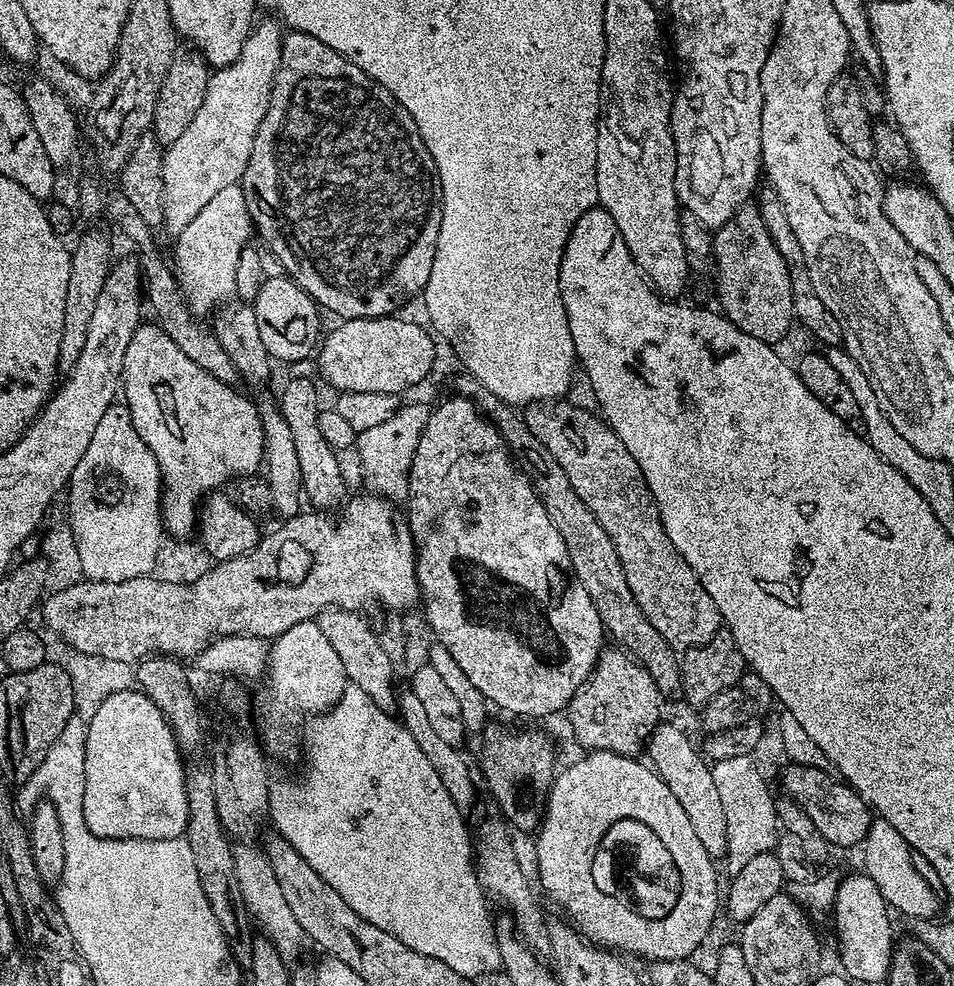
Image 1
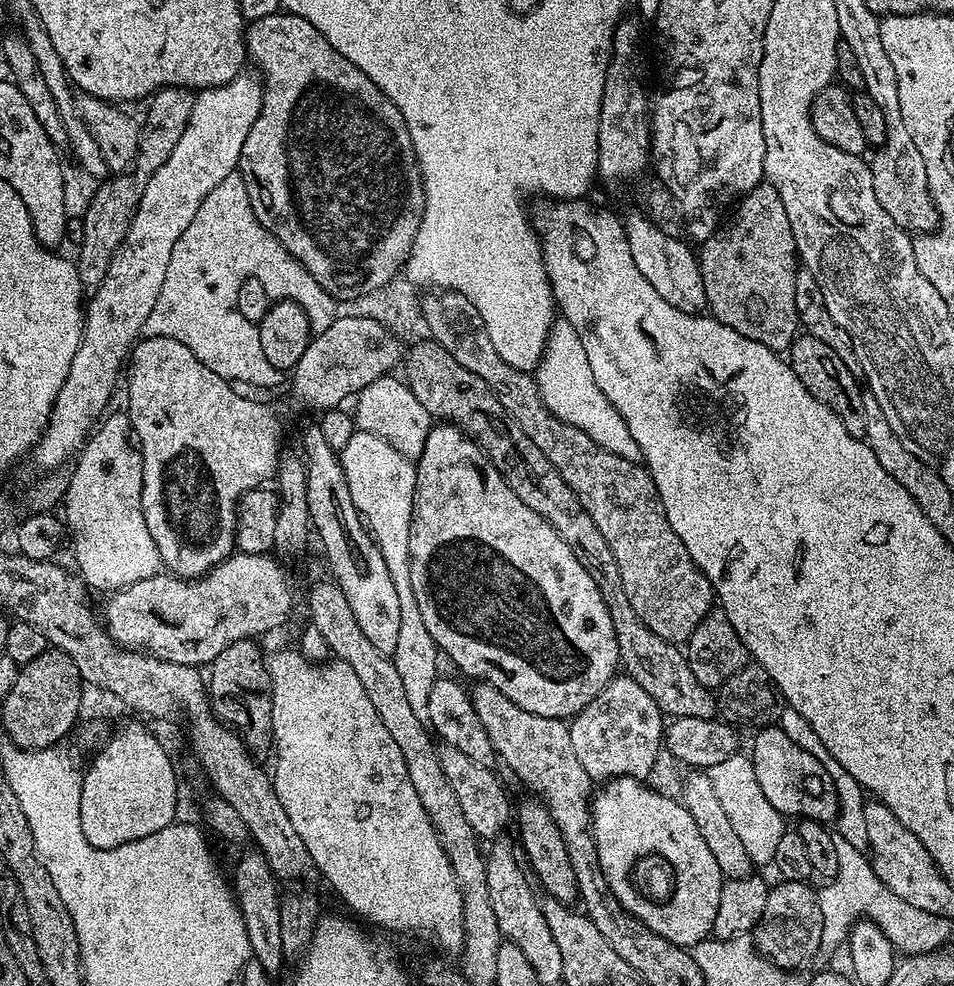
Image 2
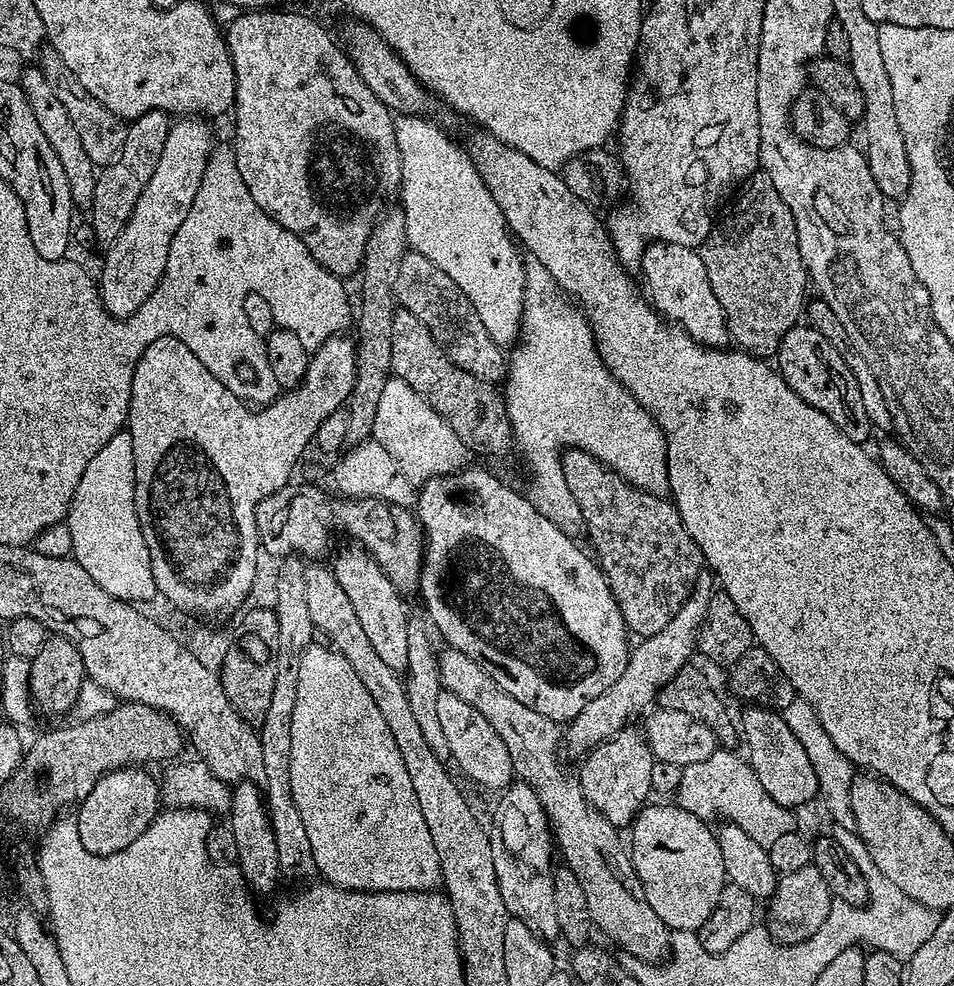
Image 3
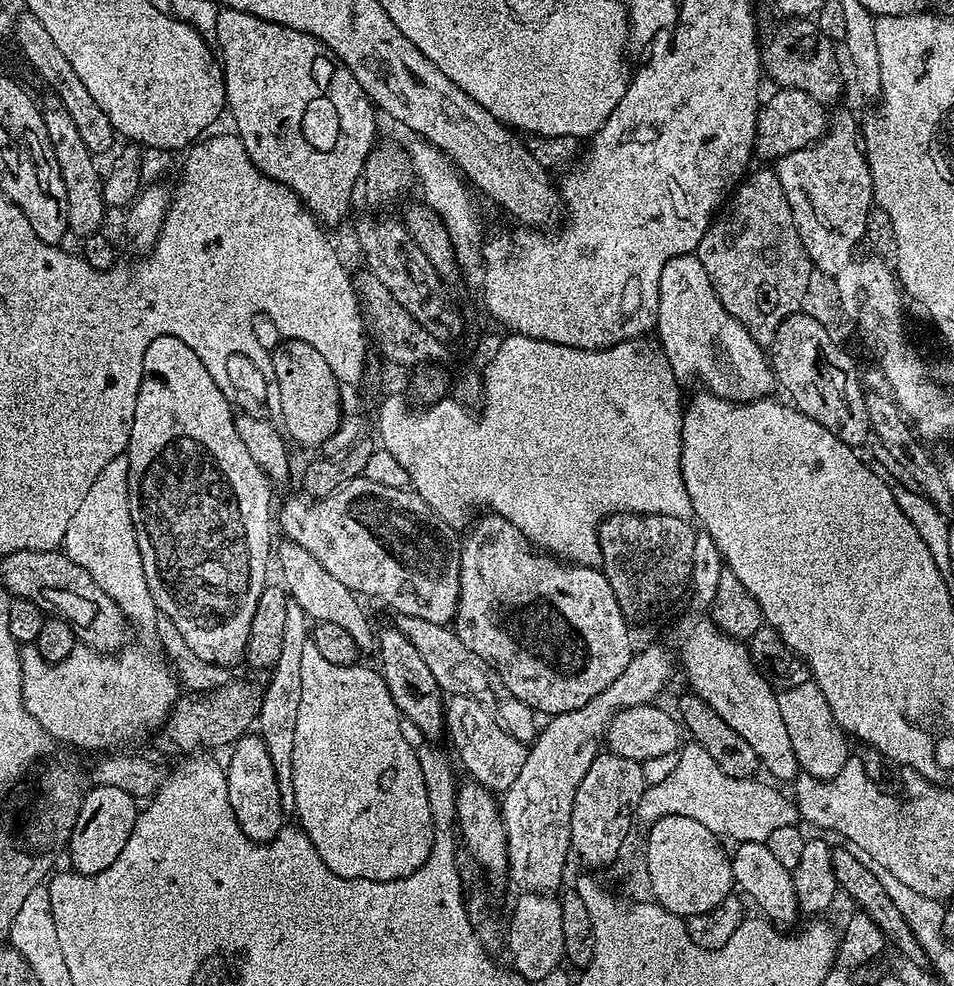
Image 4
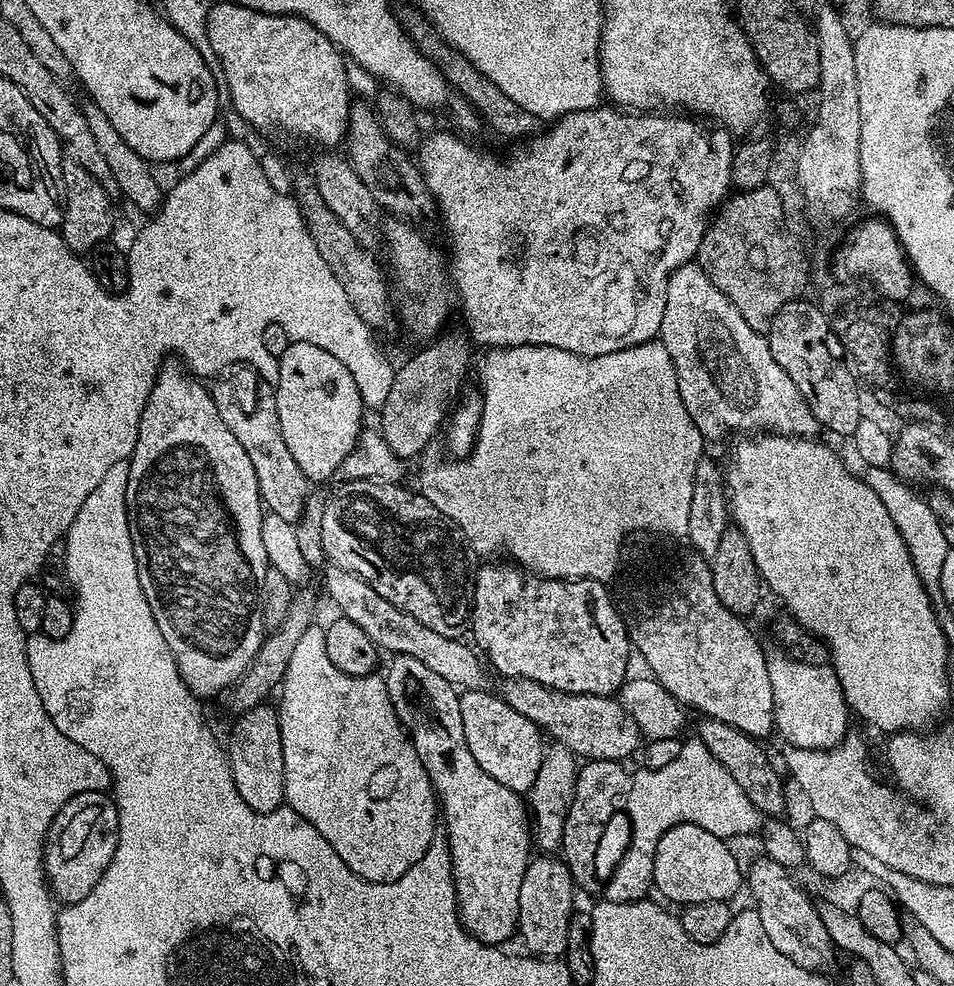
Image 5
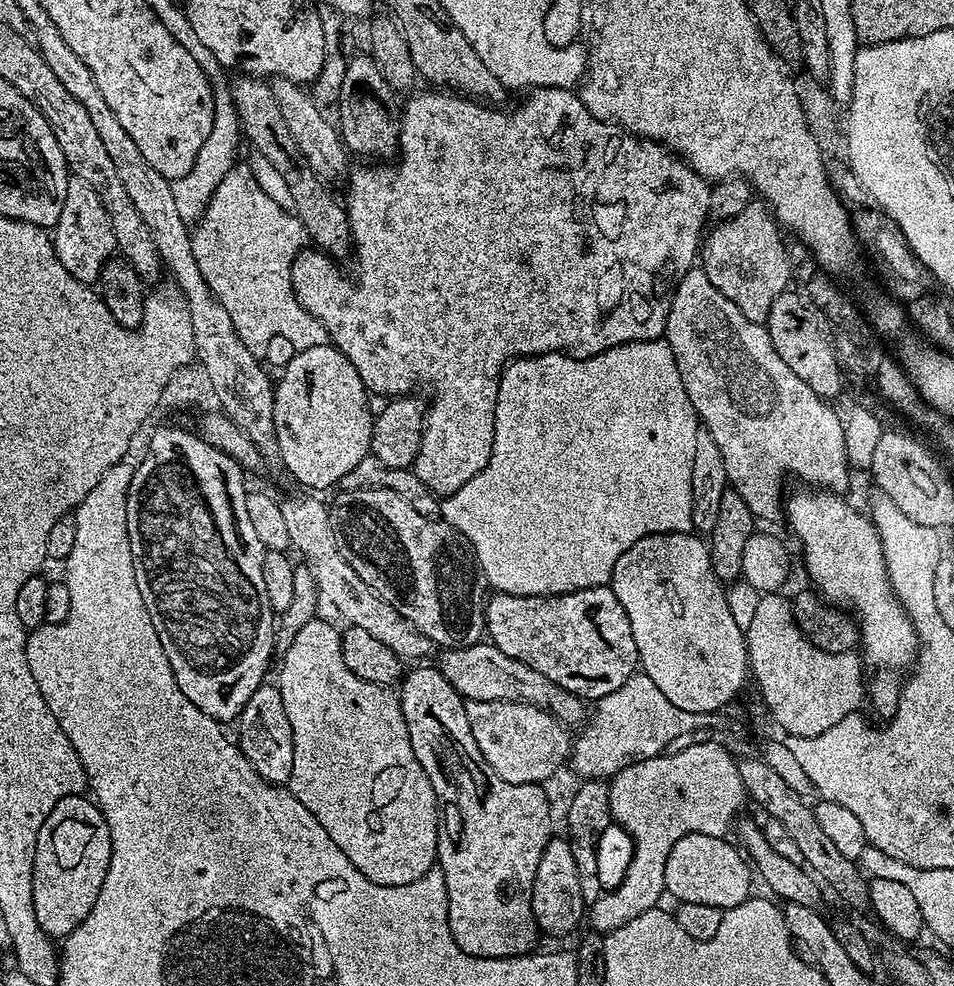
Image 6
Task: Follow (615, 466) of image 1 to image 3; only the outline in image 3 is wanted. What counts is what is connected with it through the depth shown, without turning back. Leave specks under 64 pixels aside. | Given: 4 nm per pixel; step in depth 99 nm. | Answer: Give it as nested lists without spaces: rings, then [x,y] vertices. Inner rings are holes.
[[[410,256],[404,262],[404,279],[400,280],[399,292],[399,307],[414,314],[414,318],[418,318],[418,322],[430,330],[434,342],[444,349],[454,366],[466,370],[466,374],[474,374],[474,378],[479,380],[503,381],[508,370],[505,349],[490,338],[478,314],[466,307],[448,277],[428,264],[428,261]],[[565,451],[561,455],[560,465],[566,480],[566,490],[570,490],[572,495],[572,504],[584,519],[594,559],[608,579],[629,633],[636,638],[658,634],[658,630],[664,629],[670,623],[670,618],[682,610],[682,604],[691,594],[704,564],[704,556],[698,550],[694,538],[690,538],[690,534],[686,534],[686,526],[682,526],[676,505],[671,499],[654,496],[628,484],[617,472],[611,472],[606,465],[585,452]]]

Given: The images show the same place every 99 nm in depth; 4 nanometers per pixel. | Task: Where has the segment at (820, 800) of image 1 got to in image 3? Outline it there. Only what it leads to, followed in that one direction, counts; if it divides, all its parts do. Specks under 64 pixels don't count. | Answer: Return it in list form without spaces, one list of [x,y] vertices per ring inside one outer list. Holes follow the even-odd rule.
[[[748,706],[743,709],[740,720],[738,716],[738,732],[742,744],[748,747],[746,759],[749,766],[758,774],[758,782],[762,782],[766,794],[778,802],[778,806],[786,806],[800,810],[803,804],[814,801],[820,795],[818,776],[810,766],[810,758],[806,758],[806,750],[798,742],[794,734],[790,734],[787,719],[779,711],[770,708]]]

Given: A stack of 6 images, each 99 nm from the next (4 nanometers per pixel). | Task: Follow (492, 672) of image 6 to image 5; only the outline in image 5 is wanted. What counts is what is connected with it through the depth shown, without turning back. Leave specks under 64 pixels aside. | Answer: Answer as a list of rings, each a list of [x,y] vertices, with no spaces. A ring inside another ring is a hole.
[[[508,678],[503,683],[504,685],[498,689],[502,699],[518,714],[530,718],[530,722],[537,724],[541,733],[549,737],[552,735],[556,739],[553,741],[559,747],[568,748],[577,758],[583,758],[585,761],[624,762],[627,761],[627,756],[642,743],[639,726],[619,699],[612,696],[559,692],[538,682],[530,682],[526,678]]]

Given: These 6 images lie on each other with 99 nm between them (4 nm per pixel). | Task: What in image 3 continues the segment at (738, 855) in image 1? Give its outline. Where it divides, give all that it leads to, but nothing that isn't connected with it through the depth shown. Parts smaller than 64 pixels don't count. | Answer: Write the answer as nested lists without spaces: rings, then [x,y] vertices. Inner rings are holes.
[[[718,750],[706,758],[706,762],[694,762],[680,773],[679,807],[699,816],[701,821],[711,821],[711,816],[724,816],[727,823],[741,828],[764,848],[768,849],[782,834],[797,831],[797,813],[786,806],[778,806],[770,794],[766,794],[758,774],[749,766],[743,755],[736,750]]]

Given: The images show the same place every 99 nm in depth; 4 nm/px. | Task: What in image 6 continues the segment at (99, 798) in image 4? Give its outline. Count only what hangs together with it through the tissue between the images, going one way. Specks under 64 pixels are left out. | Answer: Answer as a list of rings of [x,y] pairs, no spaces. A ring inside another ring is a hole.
[[[87,795],[67,796],[46,814],[46,822],[42,822],[42,830],[36,833],[34,846],[34,870],[32,871],[32,898],[34,914],[38,926],[46,935],[53,938],[66,938],[84,921],[86,914],[98,902],[98,890],[102,890],[102,882],[106,882],[106,870],[110,866],[112,853],[112,831],[102,814],[102,810]]]

